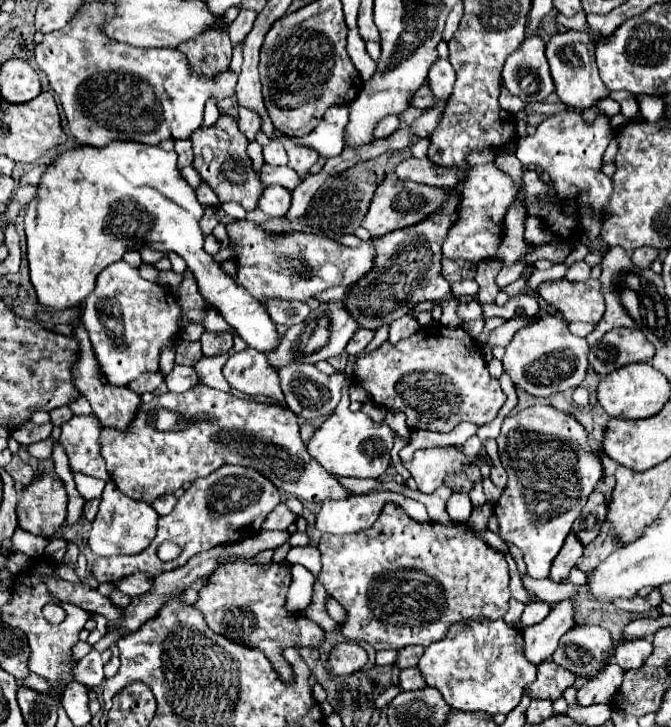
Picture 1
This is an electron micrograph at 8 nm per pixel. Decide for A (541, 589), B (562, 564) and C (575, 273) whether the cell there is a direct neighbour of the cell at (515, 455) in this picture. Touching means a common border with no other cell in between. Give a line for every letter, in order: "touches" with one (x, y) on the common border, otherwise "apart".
A: touches (536, 578)
B: touches (557, 553)
C: apart

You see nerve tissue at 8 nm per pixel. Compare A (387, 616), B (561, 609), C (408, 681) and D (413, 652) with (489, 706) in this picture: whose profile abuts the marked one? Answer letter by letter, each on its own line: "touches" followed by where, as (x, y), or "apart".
A: touches (463, 621)
B: touches (523, 653)
C: touches (422, 674)
D: touches (420, 656)

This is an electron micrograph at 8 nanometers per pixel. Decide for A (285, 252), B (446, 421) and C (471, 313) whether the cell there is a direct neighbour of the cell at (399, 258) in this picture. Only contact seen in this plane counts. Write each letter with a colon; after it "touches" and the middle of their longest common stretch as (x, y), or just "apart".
A: touches (373, 265)
B: touches (450, 326)
C: touches (457, 314)

